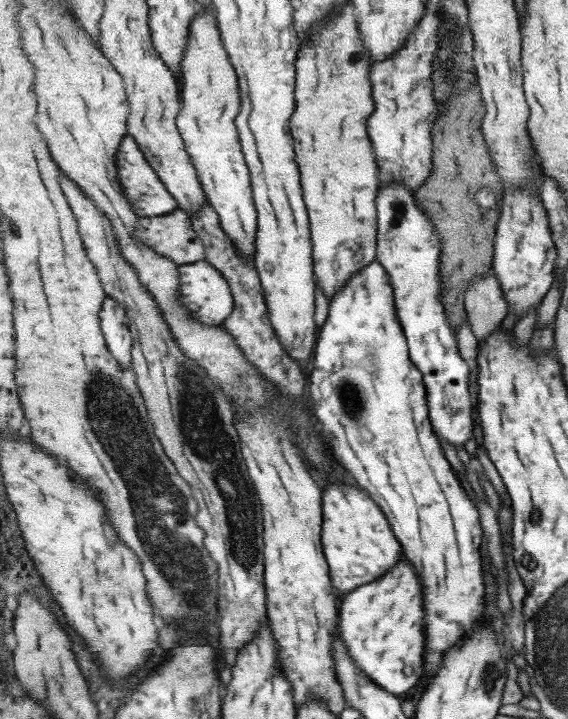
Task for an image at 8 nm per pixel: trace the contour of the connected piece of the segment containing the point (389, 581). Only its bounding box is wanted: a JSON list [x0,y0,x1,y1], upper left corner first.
[339,556,427,697]

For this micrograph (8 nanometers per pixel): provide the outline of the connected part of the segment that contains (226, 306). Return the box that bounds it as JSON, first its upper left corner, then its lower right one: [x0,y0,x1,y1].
[179,261,235,326]

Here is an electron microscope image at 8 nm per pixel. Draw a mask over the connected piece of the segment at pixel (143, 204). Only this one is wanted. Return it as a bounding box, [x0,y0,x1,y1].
[117,135,180,217]

